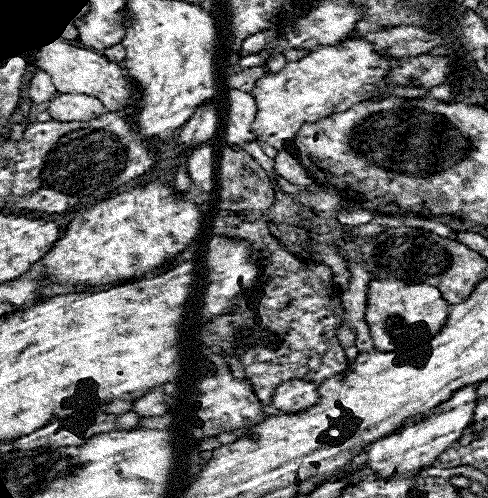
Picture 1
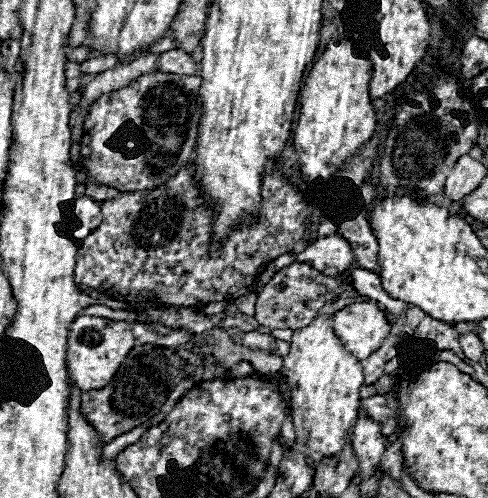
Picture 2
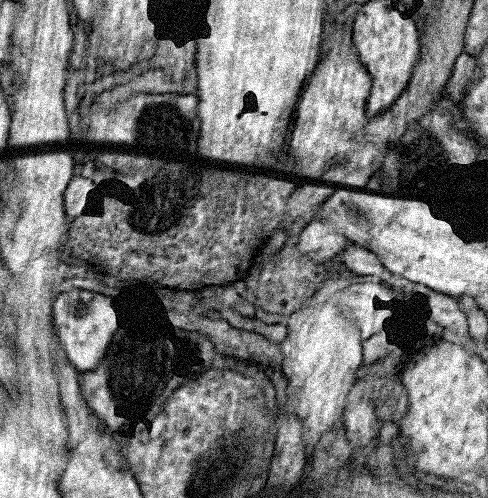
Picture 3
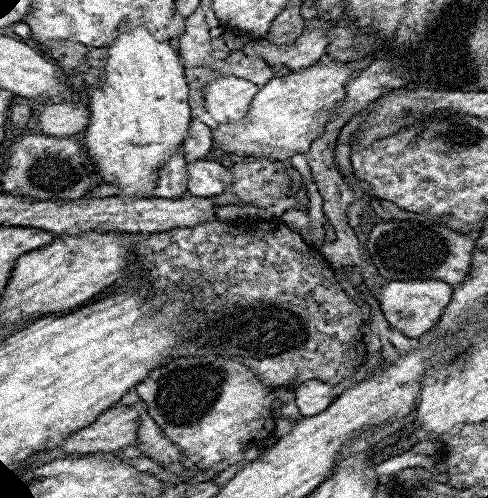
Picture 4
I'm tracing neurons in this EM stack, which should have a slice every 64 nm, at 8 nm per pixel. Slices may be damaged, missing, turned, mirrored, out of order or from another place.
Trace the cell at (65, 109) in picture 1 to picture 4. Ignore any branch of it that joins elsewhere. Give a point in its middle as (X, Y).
(62, 119)

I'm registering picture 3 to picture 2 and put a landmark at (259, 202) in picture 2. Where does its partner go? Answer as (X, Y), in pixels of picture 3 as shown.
(252, 183)

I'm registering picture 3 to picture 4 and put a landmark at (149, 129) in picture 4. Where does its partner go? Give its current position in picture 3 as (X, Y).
(401, 233)

